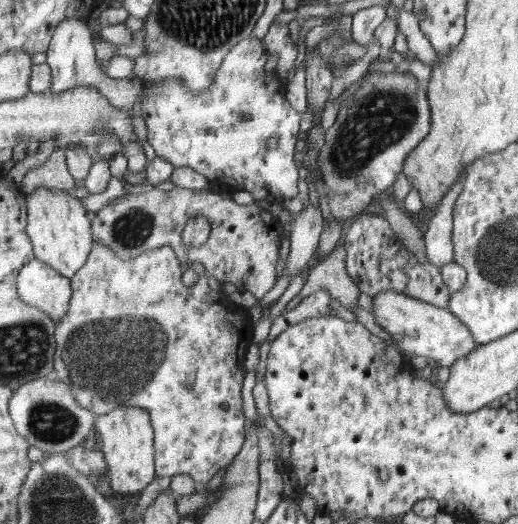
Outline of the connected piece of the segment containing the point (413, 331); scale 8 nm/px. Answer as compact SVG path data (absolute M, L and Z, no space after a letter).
M396 290L380 292L372 297L372 302L376 321L397 341L397 347L408 357L430 357L437 366L450 368L479 346L469 327L449 308L435 306Z

